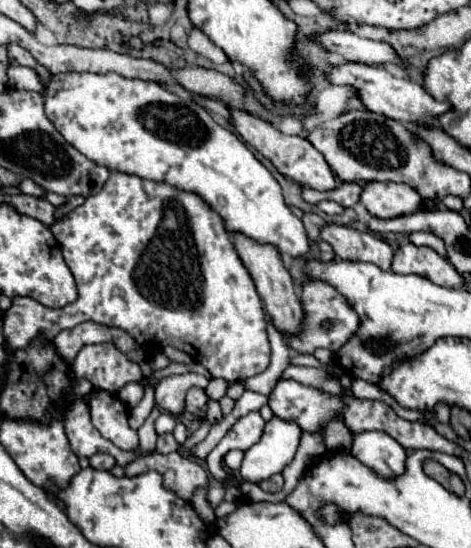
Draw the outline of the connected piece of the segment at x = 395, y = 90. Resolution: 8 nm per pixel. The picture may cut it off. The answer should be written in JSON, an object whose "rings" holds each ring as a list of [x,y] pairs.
{"rings":[[[344,63],[344,65],[332,65],[326,73],[326,79],[336,83],[352,83],[356,87],[358,99],[364,103],[364,107],[372,113],[388,115],[402,123],[418,123],[418,125],[432,125],[438,115],[450,109],[450,103],[436,101],[432,95],[424,91],[422,85],[410,81],[410,79],[396,79],[382,67],[368,67],[366,63]]]}

